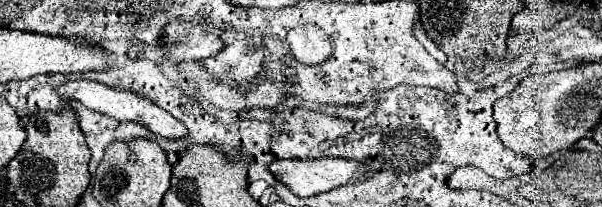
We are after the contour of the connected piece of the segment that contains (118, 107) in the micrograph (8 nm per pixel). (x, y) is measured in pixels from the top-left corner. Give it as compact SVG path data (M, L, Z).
M77 80L77 82L65 82L59 86L59 96L63 100L79 100L83 106L91 108L91 110L99 110L103 114L109 114L111 118L117 118L121 122L125 120L135 120L143 126L147 126L151 132L159 134L159 136L165 136L165 138L183 138L187 136L187 128L177 120L173 118L169 112L165 112L163 108L155 106L151 100L143 98L143 96L137 96L133 92L125 92L125 90L117 90L117 88L109 88L109 86L103 86L99 82L91 82L91 80Z

